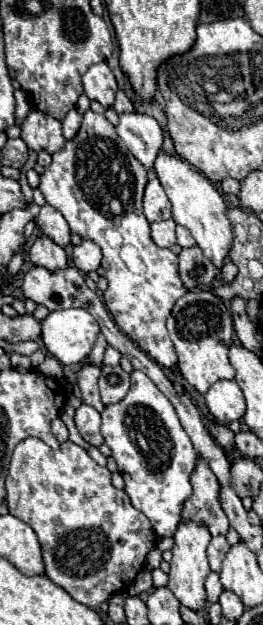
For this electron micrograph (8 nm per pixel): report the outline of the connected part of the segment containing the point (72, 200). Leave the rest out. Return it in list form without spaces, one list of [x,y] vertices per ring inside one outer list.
[[[89,110],[83,116],[83,124],[77,136],[67,140],[65,146],[53,154],[53,162],[41,174],[39,190],[43,192],[45,200],[63,214],[73,234],[79,234],[83,240],[91,240],[101,248],[101,266],[105,268],[105,278],[109,282],[103,298],[115,324],[159,366],[173,368],[177,364],[177,356],[167,334],[165,320],[173,310],[173,304],[183,294],[187,294],[187,288],[183,286],[177,272],[177,256],[169,248],[159,248],[151,240],[151,224],[143,214],[143,188],[147,184],[147,176],[149,174],[145,166],[129,152],[129,148],[125,148],[125,142],[117,136],[115,126],[103,114]]]

